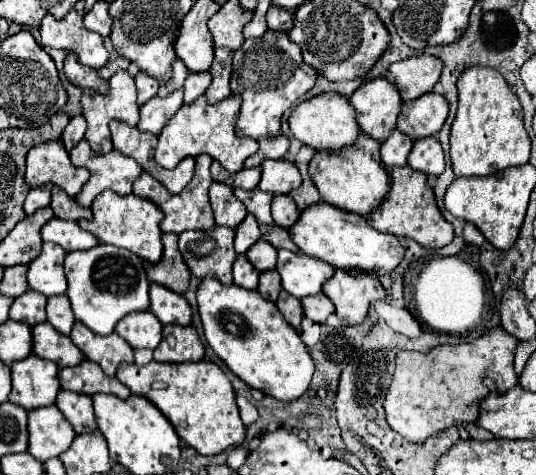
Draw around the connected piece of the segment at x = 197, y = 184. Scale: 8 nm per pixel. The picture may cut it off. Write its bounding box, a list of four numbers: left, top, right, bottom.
[134,155,214,233]

